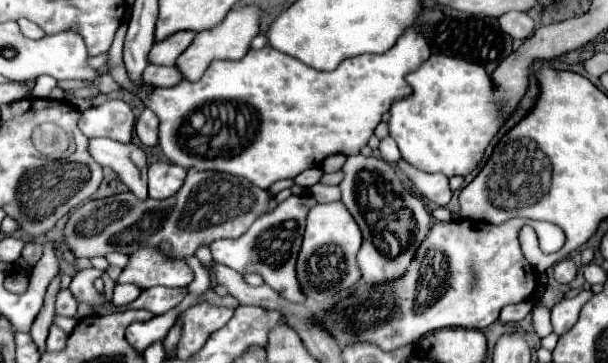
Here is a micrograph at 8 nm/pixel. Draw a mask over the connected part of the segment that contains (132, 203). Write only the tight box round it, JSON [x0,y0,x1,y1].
[64,170,276,258]

